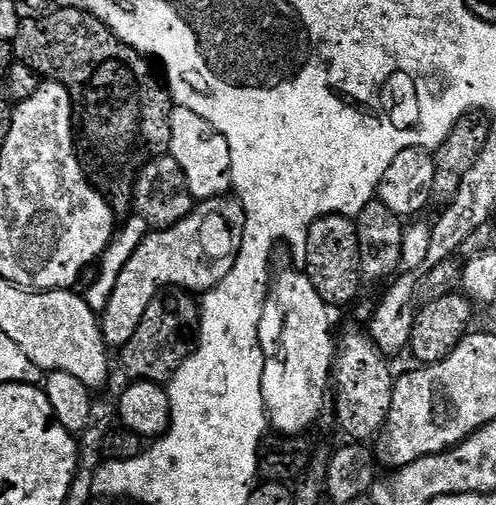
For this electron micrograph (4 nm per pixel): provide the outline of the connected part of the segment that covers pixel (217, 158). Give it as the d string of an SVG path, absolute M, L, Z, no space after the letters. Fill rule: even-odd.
M172 107L169 118L169 134L171 147L169 155L175 159L183 175L183 182L191 194L192 201L211 200L214 196L222 196L231 188L231 159L229 144L223 135L201 114L193 114L193 110Z

